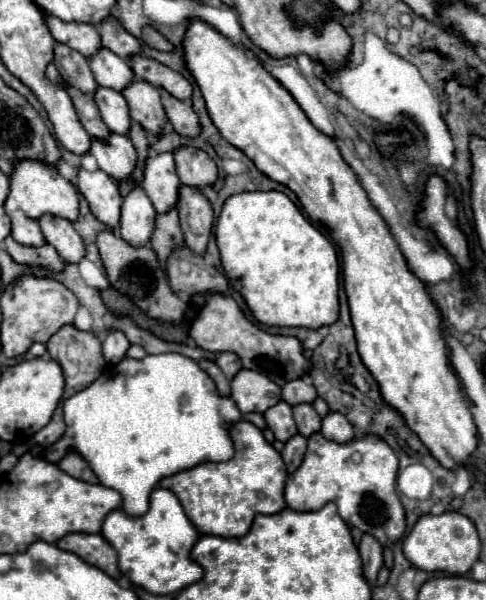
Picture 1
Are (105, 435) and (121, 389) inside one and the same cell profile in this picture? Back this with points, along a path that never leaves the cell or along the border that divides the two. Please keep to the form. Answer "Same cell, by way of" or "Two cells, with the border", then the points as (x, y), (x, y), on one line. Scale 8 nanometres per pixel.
Same cell, by way of (123, 413)

